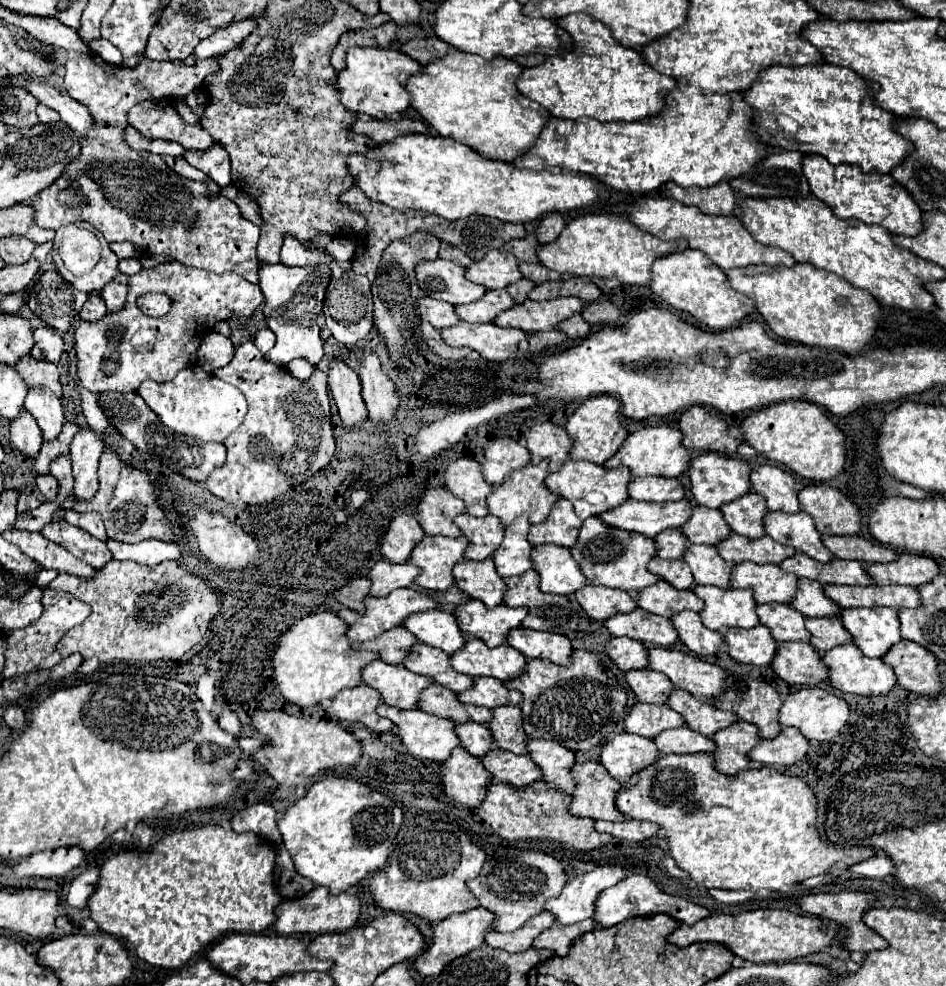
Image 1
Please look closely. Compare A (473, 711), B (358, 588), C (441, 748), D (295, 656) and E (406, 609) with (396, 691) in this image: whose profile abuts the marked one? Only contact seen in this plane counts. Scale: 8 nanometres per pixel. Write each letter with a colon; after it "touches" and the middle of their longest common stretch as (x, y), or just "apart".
A: touches (422, 693)
B: apart
C: touches (398, 707)
D: touches (364, 669)
E: apart

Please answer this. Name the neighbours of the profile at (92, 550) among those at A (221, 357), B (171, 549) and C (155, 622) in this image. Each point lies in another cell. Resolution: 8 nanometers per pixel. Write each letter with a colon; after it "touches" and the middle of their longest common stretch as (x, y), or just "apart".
A: apart
B: touches (109, 550)
C: touches (106, 565)

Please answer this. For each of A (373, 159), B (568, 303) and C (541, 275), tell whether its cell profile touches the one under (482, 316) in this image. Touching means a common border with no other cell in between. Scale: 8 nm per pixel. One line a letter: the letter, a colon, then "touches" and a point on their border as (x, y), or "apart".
A: apart
B: touches (502, 312)
C: apart

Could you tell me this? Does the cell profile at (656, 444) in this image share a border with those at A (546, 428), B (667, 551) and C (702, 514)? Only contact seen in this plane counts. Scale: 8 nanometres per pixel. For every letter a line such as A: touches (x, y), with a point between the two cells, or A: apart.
A: apart
B: apart
C: apart

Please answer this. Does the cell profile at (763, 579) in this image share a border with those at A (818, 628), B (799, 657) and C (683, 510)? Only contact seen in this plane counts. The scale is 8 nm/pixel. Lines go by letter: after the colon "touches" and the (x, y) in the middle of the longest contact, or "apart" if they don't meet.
A: apart
B: apart
C: apart

